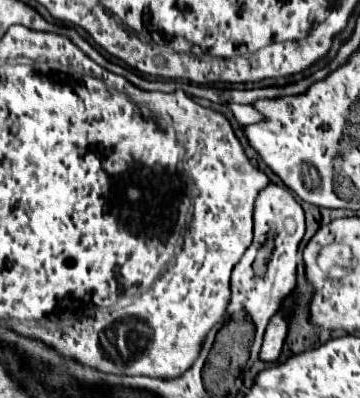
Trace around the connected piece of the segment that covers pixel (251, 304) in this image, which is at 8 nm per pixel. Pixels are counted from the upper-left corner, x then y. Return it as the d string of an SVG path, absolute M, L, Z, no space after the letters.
M270 183L256 199L254 207L254 241L248 247L246 255L240 259L238 267L232 271L230 289L234 291L234 299L230 299L232 311L246 311L256 325L256 339L252 345L250 363L258 359L258 347L264 335L268 321L276 315L282 301L296 287L296 271L298 271L298 245L304 237L304 211L294 199L294 195Z

